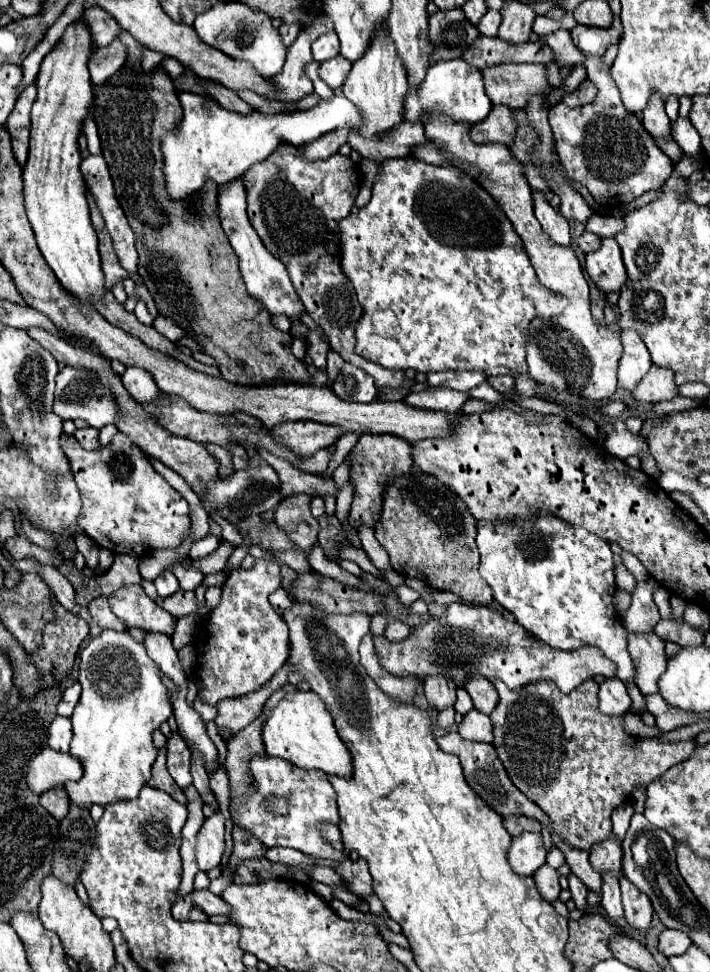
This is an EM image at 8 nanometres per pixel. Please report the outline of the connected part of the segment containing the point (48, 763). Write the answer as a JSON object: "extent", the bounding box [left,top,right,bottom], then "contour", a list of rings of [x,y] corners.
{"extent":[25,748,83,794],"contour":[[[45,748],[31,758],[25,782],[33,794],[43,794],[67,780],[79,780],[81,776],[83,768],[77,758]]]}

